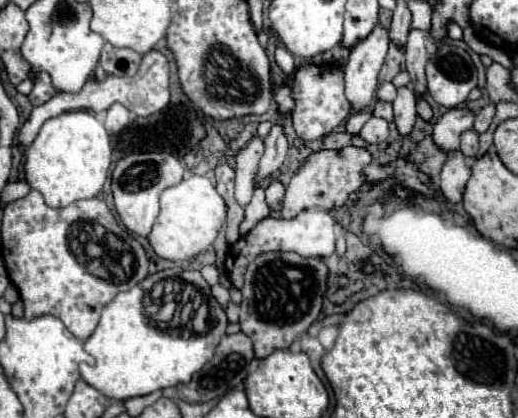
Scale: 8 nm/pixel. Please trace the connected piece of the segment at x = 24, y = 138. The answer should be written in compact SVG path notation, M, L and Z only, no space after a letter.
M149 51L149 53L143 55L143 63L141 63L139 71L133 77L109 75L107 79L101 79L101 81L87 81L79 93L65 93L65 91L57 93L45 105L39 105L39 107L35 107L31 111L31 117L25 121L25 125L19 131L19 145L23 149L27 149L33 143L33 139L37 137L41 125L47 119L57 117L57 115L61 115L65 111L73 111L73 109L89 109L89 111L101 113L105 109L109 109L113 103L123 103L129 111L133 111L139 117L149 117L149 115L161 111L161 109L165 109L167 103L169 103L169 97L171 97L167 63L169 61L161 51Z

